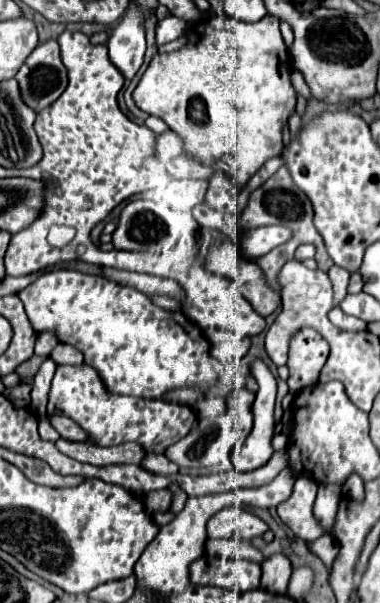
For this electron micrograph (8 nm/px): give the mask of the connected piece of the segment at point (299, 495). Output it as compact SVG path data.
M297 479L293 493L287 501L277 505L281 521L301 539L317 539L323 535L313 517L313 505L318 487L311 479Z

